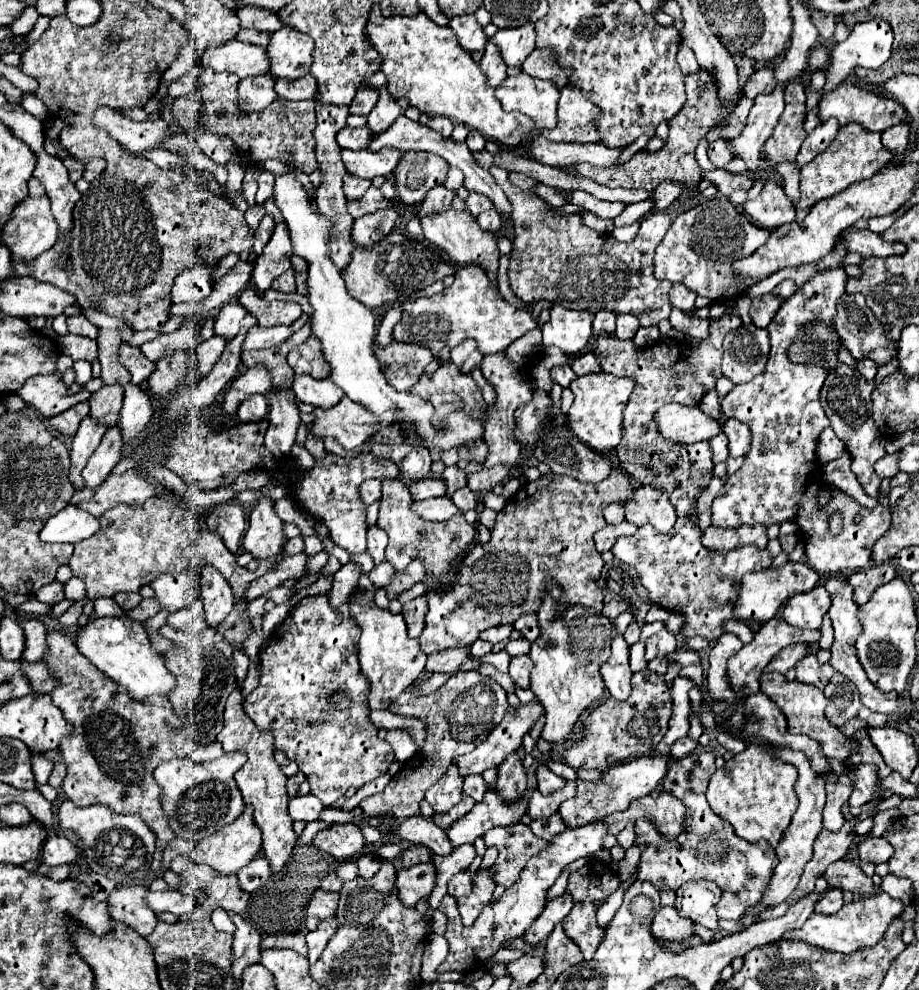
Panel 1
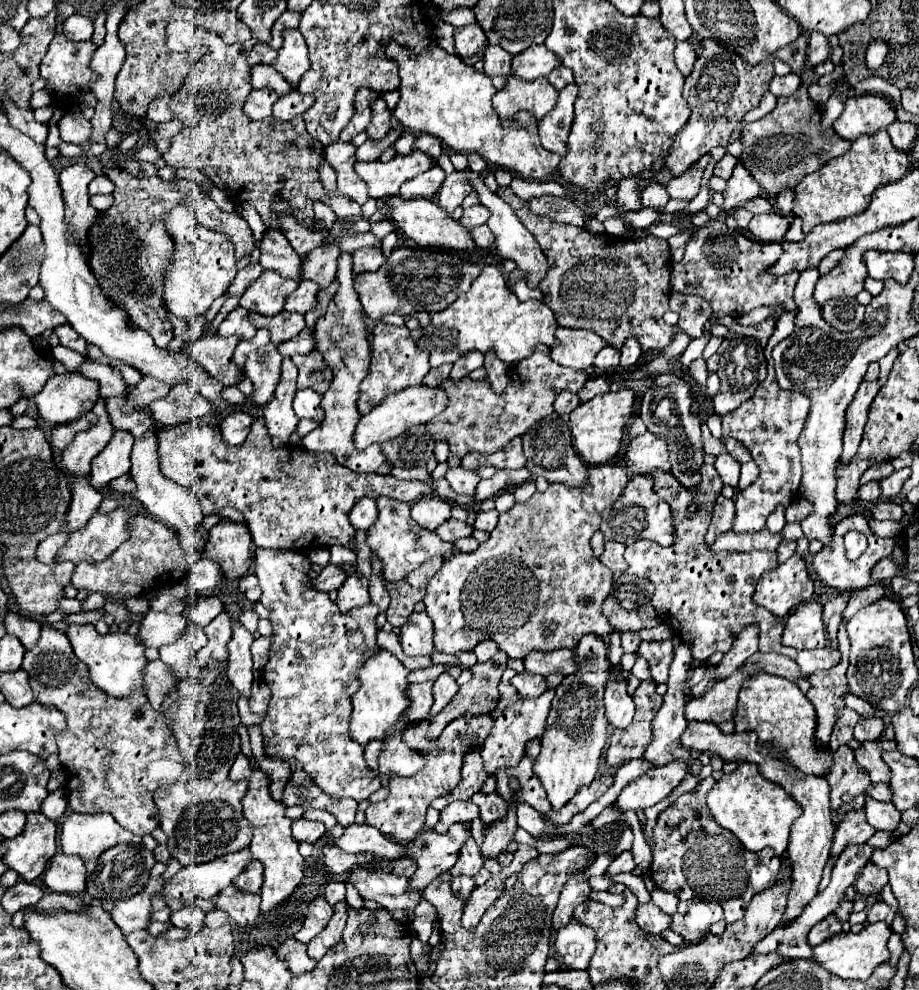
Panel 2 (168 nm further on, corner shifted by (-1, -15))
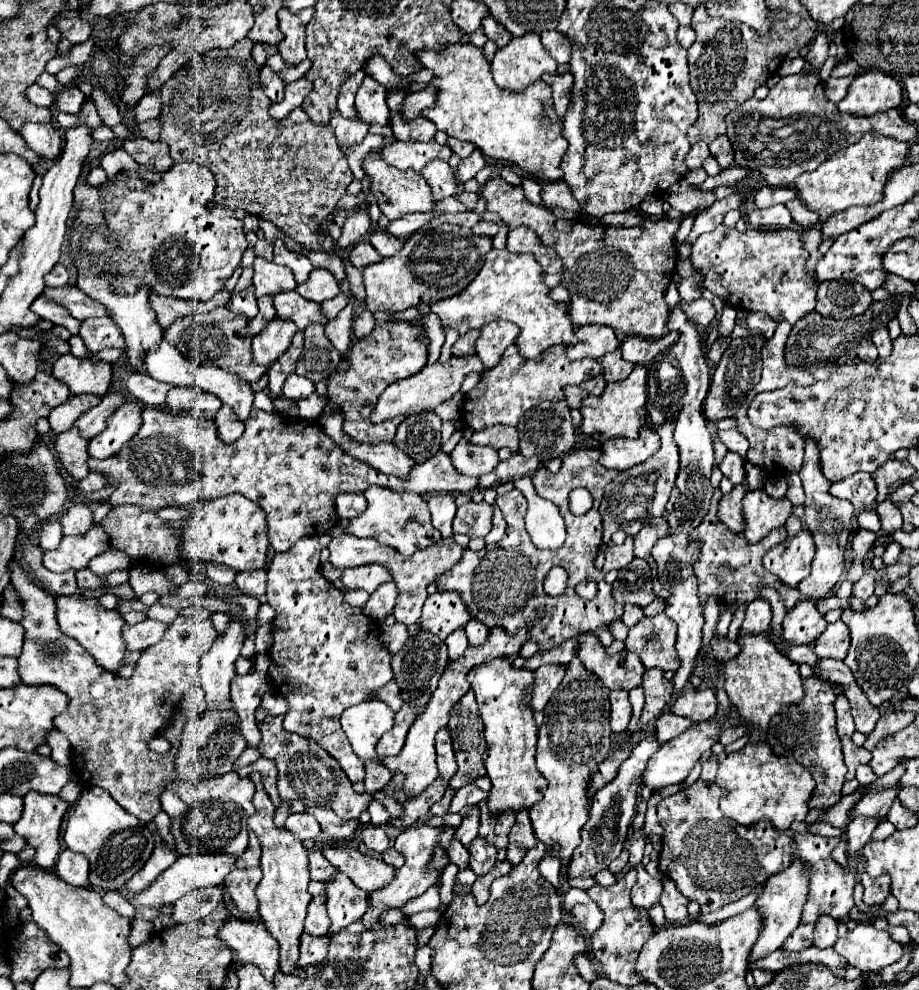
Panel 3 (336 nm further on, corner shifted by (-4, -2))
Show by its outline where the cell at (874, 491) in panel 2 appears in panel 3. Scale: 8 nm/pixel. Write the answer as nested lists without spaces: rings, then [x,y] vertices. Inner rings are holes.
[[[861,473],[833,483],[829,493],[837,499],[847,499],[857,511],[875,505],[875,497],[877,497],[877,489],[871,475],[861,475]]]

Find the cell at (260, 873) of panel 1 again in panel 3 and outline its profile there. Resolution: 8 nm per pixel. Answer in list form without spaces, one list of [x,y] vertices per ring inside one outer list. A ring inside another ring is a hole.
[[[249,833],[249,845],[245,849],[245,853],[235,861],[235,867],[245,869],[245,867],[259,867],[261,861],[261,845],[257,843],[257,837],[253,833]]]

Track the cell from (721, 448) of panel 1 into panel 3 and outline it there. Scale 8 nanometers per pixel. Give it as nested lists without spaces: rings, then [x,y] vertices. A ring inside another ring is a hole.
[[[727,453],[723,463],[719,465],[721,473],[733,483],[733,485],[743,485],[745,483],[745,469],[743,469],[743,457],[737,453]]]

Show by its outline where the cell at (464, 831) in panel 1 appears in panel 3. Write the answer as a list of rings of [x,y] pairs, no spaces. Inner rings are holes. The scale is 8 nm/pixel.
[[[415,823],[413,827],[407,827],[395,839],[393,847],[405,857],[405,863],[403,863],[403,867],[395,869],[395,877],[393,877],[393,881],[387,887],[371,891],[371,895],[369,895],[369,909],[361,917],[361,921],[363,921],[363,925],[367,929],[373,929],[373,925],[381,921],[381,915],[385,911],[389,911],[389,909],[401,909],[411,899],[423,895],[429,889],[429,883],[433,883],[433,879],[437,879],[437,875],[429,875],[429,871],[425,871],[425,863],[429,861],[429,855],[433,855],[433,847],[437,843],[441,843],[447,849],[449,841],[453,839],[453,833],[455,833],[453,827],[445,827],[445,831],[441,831],[441,827],[429,827],[429,825],[423,825],[423,823]]]

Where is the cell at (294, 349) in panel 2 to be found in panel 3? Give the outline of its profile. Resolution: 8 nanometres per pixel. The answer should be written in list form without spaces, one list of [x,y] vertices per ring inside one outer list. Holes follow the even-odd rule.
[[[339,293],[337,297],[333,297],[333,299],[329,299],[327,303],[323,303],[321,307],[323,307],[323,311],[325,311],[325,315],[329,317],[329,319],[333,319],[333,317],[337,317],[337,313],[349,303],[349,295],[345,295],[345,293]]]

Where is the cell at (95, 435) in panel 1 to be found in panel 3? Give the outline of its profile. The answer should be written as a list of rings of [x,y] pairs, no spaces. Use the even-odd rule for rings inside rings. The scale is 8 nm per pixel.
[[[85,503],[73,505],[61,517],[61,525],[63,525],[63,535],[85,535],[93,525],[93,517],[91,517],[89,507]]]

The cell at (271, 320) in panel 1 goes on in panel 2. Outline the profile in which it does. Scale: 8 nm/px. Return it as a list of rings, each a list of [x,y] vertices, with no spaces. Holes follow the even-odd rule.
[[[250,312],[250,324],[254,324],[256,328],[266,328],[272,332],[272,342],[280,344],[290,340],[292,336],[296,336],[306,324],[304,324],[304,316],[296,314],[296,312],[278,312],[278,316],[258,316],[254,312]]]

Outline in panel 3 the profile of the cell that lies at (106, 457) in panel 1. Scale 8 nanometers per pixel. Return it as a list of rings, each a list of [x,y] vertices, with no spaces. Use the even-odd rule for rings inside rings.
[[[135,401],[123,403],[109,419],[103,433],[89,441],[89,455],[95,459],[107,459],[117,455],[121,447],[141,427],[141,405]]]

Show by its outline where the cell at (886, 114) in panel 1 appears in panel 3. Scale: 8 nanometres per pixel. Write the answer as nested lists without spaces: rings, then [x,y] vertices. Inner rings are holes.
[[[867,69],[863,73],[859,73],[851,85],[849,85],[849,91],[845,95],[843,101],[839,101],[839,111],[843,113],[851,113],[851,115],[875,115],[879,111],[887,111],[887,109],[893,109],[893,107],[899,107],[903,103],[903,89],[899,85],[899,81],[895,81],[893,77],[881,73],[879,69]]]

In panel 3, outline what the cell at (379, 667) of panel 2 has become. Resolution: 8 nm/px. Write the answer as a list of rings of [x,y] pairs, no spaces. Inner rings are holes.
[[[373,699],[343,711],[341,727],[359,759],[377,759],[375,745],[393,727],[393,717],[393,711],[385,703]]]

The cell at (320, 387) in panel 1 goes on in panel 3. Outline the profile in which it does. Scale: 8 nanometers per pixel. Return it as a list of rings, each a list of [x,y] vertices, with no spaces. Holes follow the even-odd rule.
[[[291,373],[283,383],[283,397],[291,401],[301,401],[309,397],[313,391],[315,391],[315,385],[297,373]]]

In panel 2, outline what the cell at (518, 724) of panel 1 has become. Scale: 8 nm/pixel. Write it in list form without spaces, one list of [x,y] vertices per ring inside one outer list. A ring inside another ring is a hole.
[[[554,690],[544,692],[542,696],[538,696],[534,700],[518,700],[514,706],[504,710],[504,714],[496,720],[494,728],[490,730],[486,744],[480,750],[482,760],[484,760],[484,772],[494,774],[500,768],[510,768],[510,766],[520,764],[520,760],[526,756],[528,742],[534,738],[540,738],[546,732],[546,718],[550,712],[552,698],[554,698]]]

